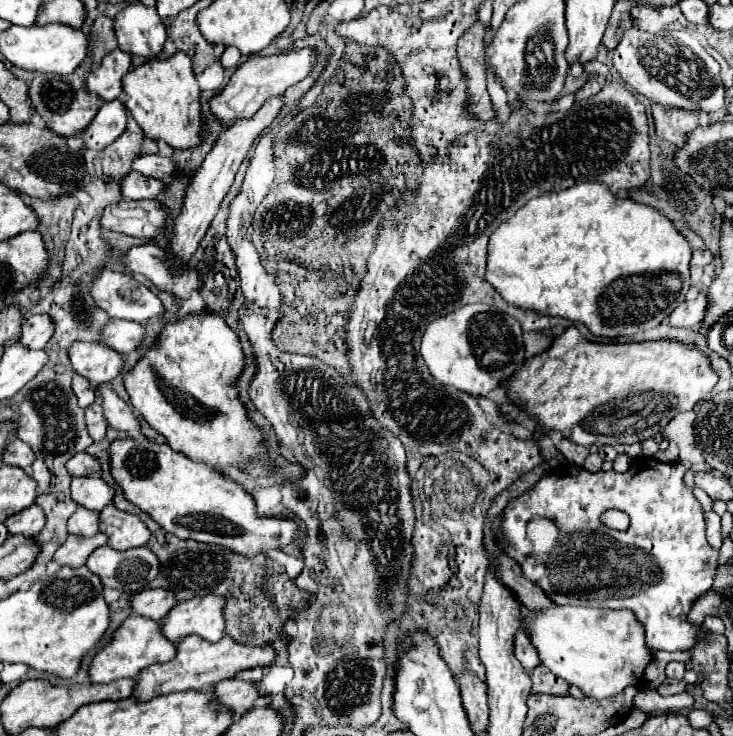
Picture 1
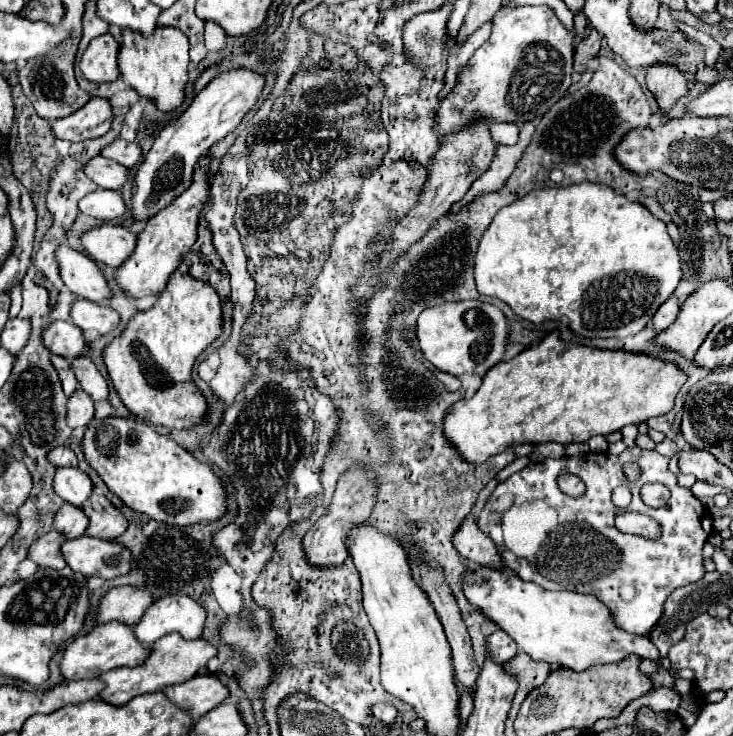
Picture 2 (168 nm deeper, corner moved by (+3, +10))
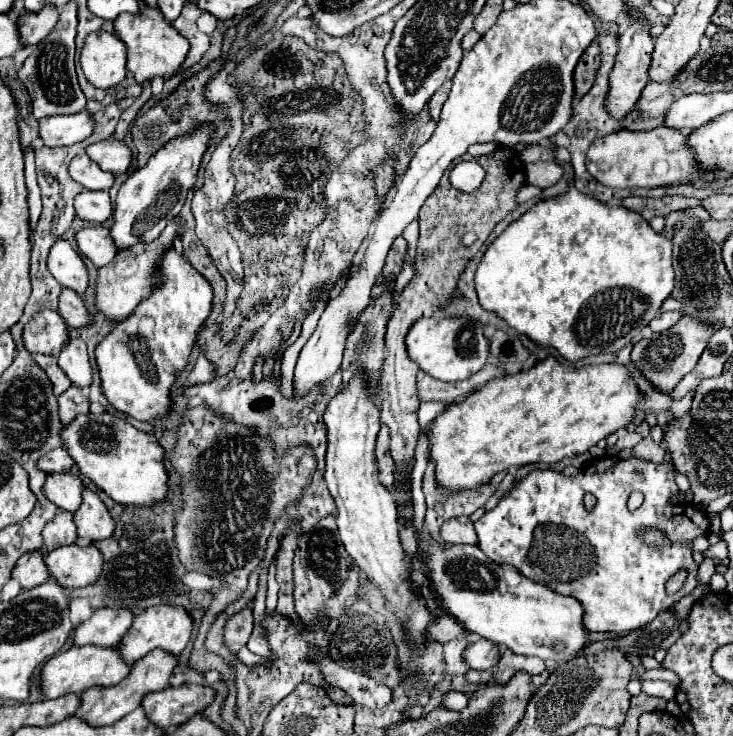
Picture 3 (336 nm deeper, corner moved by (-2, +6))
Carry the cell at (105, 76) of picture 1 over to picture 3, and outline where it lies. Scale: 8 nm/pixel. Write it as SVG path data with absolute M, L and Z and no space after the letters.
M94 32L80 54L82 72L96 88L112 88L126 78L126 46L116 34Z

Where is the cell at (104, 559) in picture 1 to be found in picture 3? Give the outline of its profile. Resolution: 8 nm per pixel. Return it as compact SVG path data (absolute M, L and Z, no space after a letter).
M92 544L60 546L44 556L50 574L66 588L84 588L100 578L104 556Z

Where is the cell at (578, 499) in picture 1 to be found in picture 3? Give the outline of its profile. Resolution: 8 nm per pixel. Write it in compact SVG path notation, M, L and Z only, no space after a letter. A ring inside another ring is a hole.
M608 458L606 470L588 468L578 476L570 478L562 472L552 470L534 470L526 478L522 478L510 492L504 496L496 508L488 510L478 522L474 522L478 534L480 550L498 564L512 564L522 572L522 544L524 544L524 560L534 570L540 584L548 588L556 588L558 594L568 594L578 598L584 604L584 626L590 632L632 632L636 628L644 628L650 624L664 608L674 606L680 598L688 596L698 586L698 564L692 560L692 542L696 536L706 536L710 532L710 522L704 510L698 510L690 504L690 518L686 516L688 506L680 502L672 502L678 488L674 482L674 464L672 460L664 460L654 464L642 458ZM638 490L644 494L644 502L636 510L628 510L628 496ZM584 494L596 496L596 506L588 512L584 506ZM646 528L660 528L666 532L670 546L664 548L664 554L656 554L652 548L644 546L638 540L638 534ZM686 568L688 578L686 584L676 594L666 594L664 582L676 570Z

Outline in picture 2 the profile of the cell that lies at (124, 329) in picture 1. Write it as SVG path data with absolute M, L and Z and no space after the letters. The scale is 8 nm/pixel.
M77 298L71 306L71 322L89 334L107 334L119 324L119 314L105 306Z

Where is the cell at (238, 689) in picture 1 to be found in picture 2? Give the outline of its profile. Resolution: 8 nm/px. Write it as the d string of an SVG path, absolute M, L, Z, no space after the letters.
M211 674L193 676L181 684L173 684L161 690L173 704L183 708L193 720L221 704L229 696L229 690Z

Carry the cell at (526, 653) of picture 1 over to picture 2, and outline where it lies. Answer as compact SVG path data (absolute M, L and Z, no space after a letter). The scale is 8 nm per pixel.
M497 630L491 636L487 636L485 646L487 646L487 656L491 656L495 664L505 664L505 660L511 660L511 656L517 654L515 642L503 630Z

